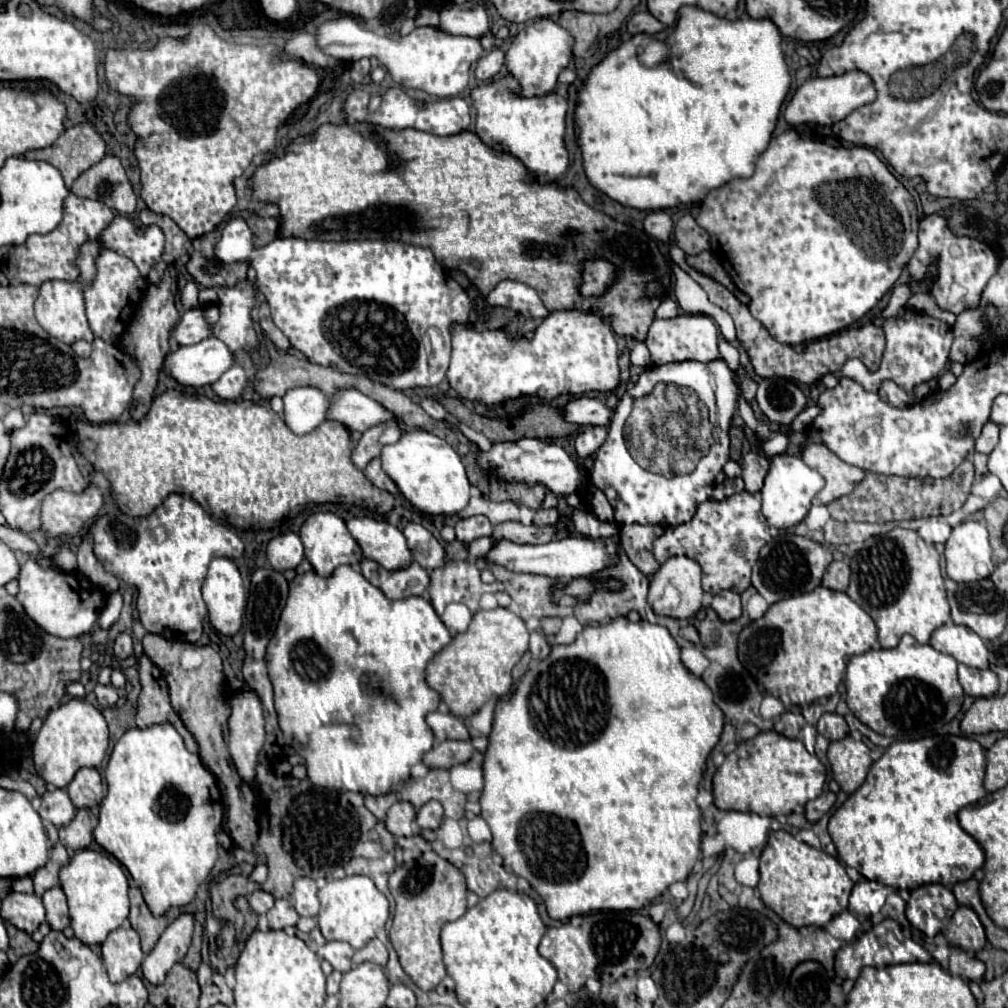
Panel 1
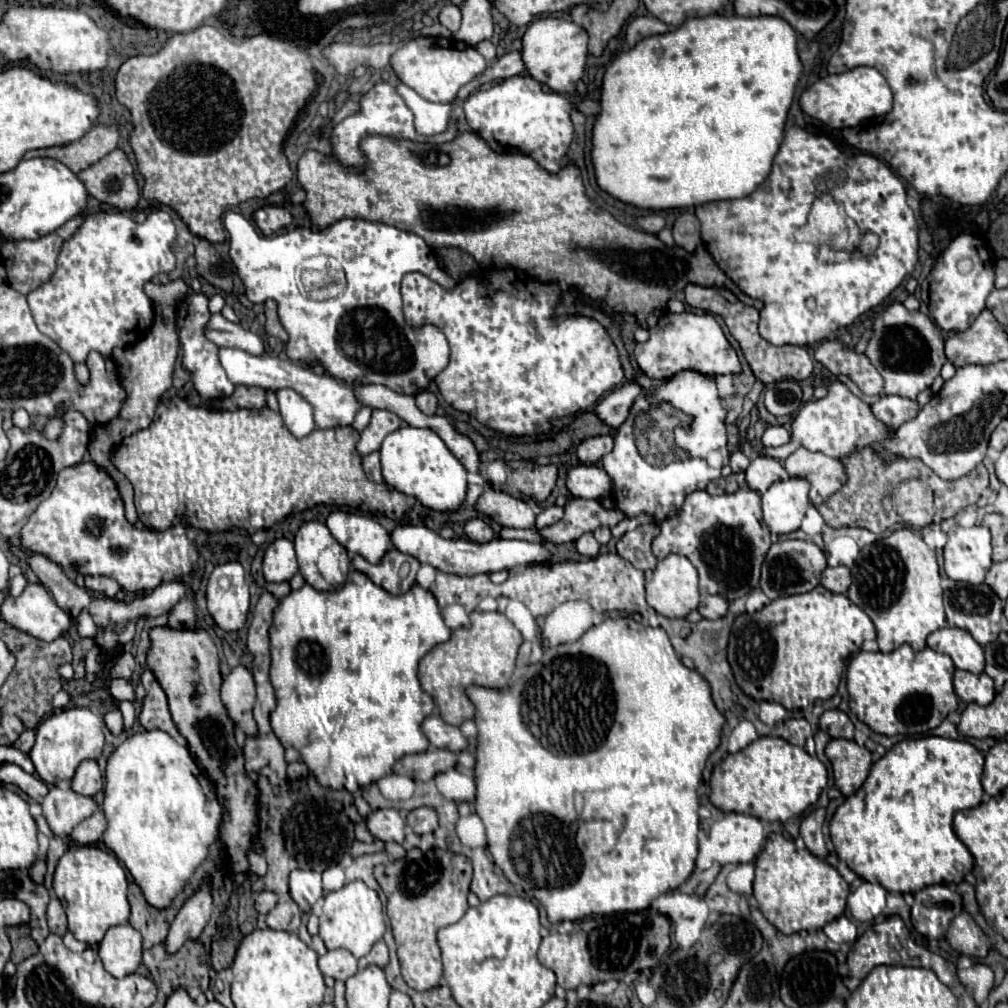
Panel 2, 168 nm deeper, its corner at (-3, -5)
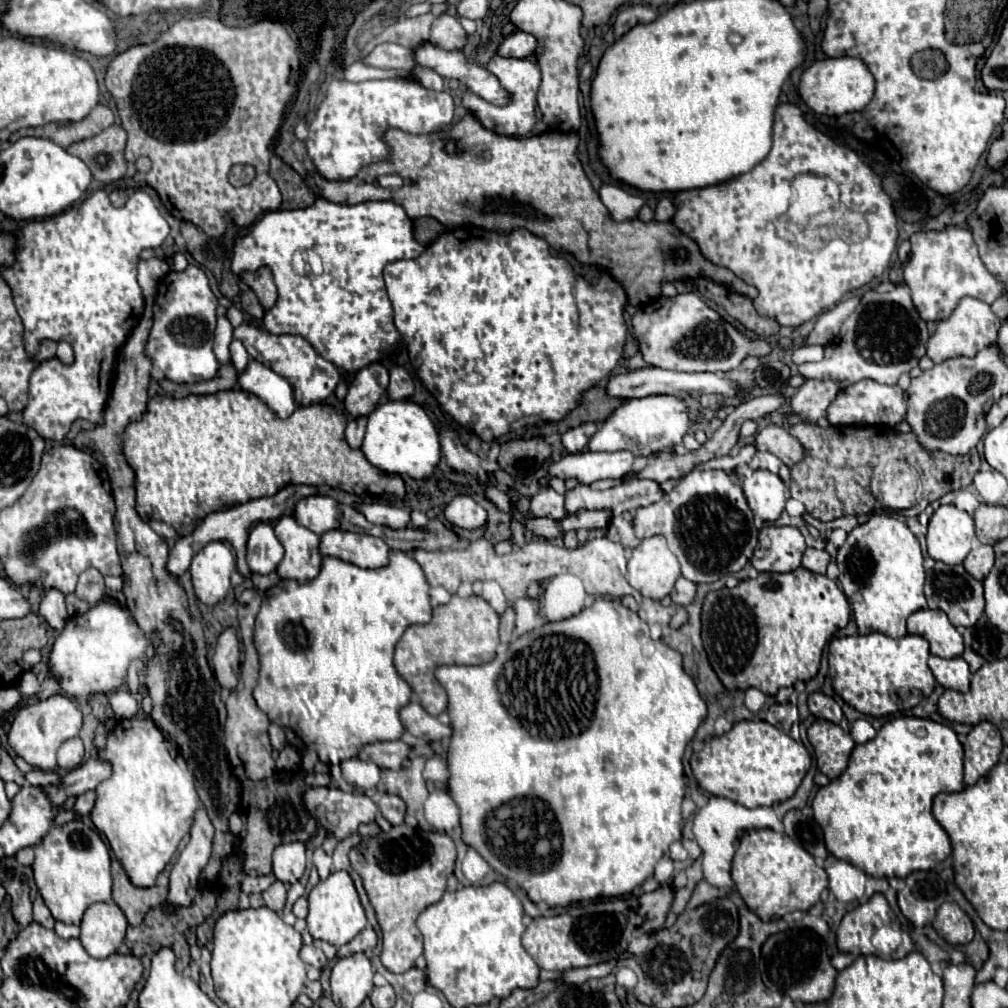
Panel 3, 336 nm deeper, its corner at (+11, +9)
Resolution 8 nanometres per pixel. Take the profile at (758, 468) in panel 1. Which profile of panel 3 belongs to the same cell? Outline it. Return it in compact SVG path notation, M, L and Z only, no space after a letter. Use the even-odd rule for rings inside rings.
M756 452L756 456L748 462L748 466L752 470L758 470L758 468L764 468L764 470L770 470L774 474L778 474L780 466L782 466L782 460L770 452Z

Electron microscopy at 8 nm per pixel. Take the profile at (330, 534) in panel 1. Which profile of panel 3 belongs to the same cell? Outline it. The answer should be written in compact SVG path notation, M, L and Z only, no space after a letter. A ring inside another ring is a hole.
M282 516L276 524L274 524L276 538L280 538L280 544L286 550L280 566L276 568L276 574L282 580L298 580L298 582L312 580L322 564L322 556L318 552L320 536L300 526L292 516Z

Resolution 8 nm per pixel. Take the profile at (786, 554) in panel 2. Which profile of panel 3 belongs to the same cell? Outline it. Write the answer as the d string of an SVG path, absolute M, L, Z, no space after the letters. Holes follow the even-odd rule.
M764 526L752 556L758 572L792 572L800 568L806 550L804 536L794 526Z

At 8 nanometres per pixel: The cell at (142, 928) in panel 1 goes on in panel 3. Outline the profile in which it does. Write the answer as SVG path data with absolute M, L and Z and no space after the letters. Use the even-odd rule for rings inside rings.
M114 858L112 860L112 878L114 878L114 888L112 888L112 900L122 908L122 912L128 918L130 926L138 926L144 918L144 914L166 902L168 898L168 874L170 874L172 862L166 866L166 870L158 876L156 884L152 888L138 888L134 886L122 864Z

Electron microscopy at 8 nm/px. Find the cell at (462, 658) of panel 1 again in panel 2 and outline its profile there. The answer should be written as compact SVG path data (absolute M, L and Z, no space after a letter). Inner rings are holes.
M472 612L472 626L458 628L452 632L452 638L444 644L438 644L420 660L420 686L428 692L440 708L440 716L444 722L452 726L460 726L464 720L474 718L476 708L466 698L466 688L484 686L502 690L508 686L510 676L514 672L516 654L522 644L522 634L518 628L500 612Z

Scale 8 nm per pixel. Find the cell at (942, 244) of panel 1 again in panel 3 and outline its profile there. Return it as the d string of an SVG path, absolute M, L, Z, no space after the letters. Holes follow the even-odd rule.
M945 228L934 232L916 232L910 236L910 260L904 268L904 282L910 286L914 306L920 318L928 320L944 320L956 308L960 298L972 296L986 304L992 304L1002 294L1006 294L1006 286L998 282L994 274L986 270L980 260L978 246L972 240L972 234L966 228Z

